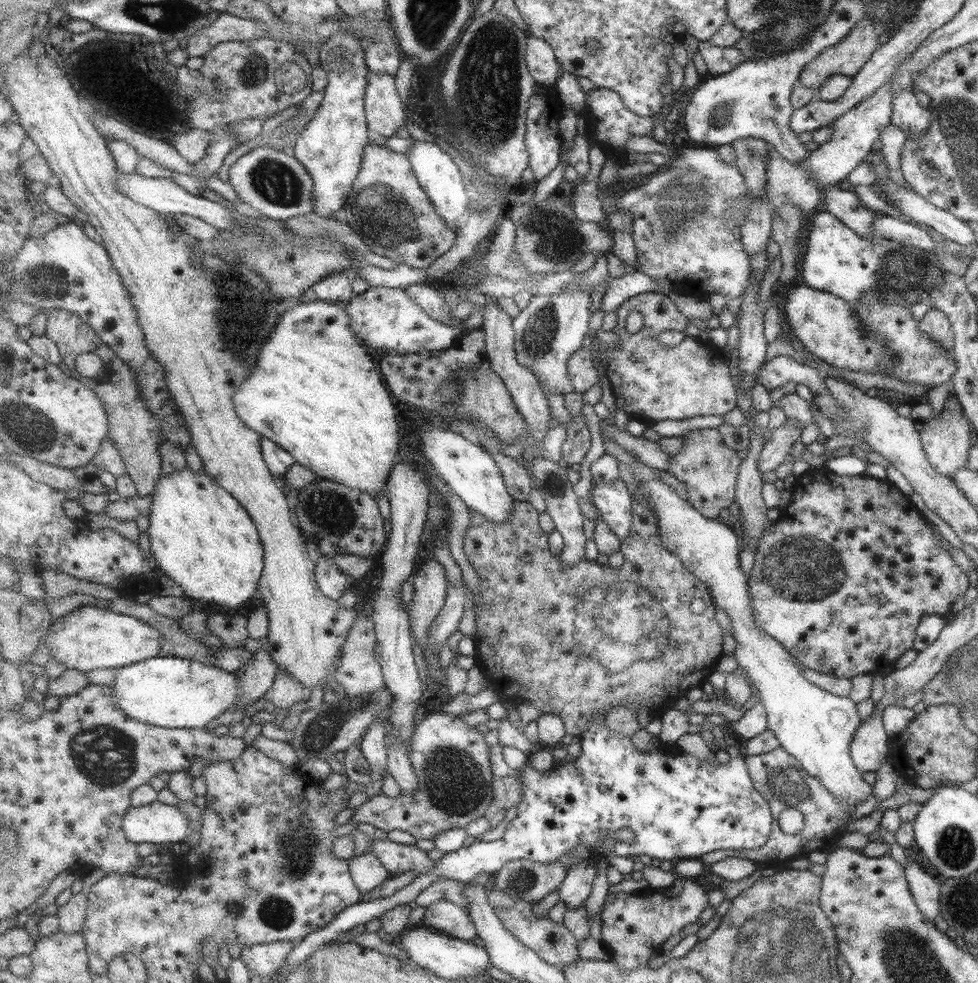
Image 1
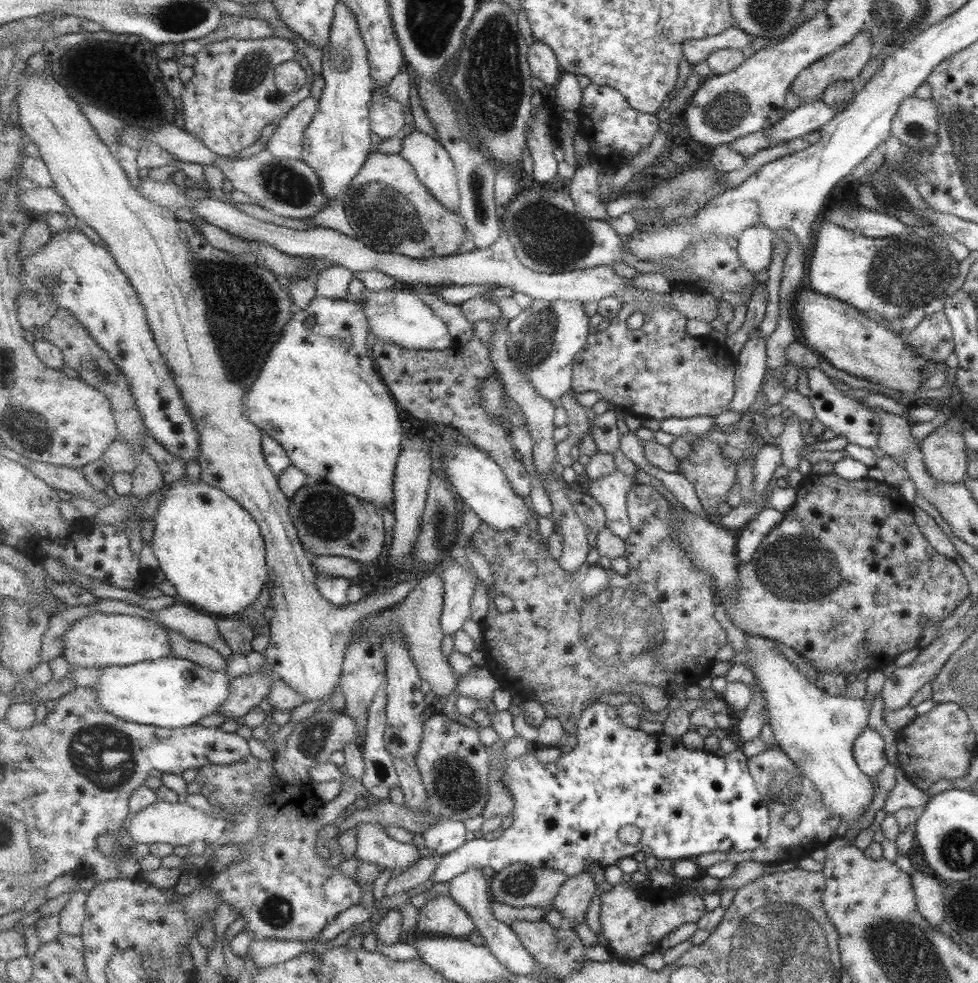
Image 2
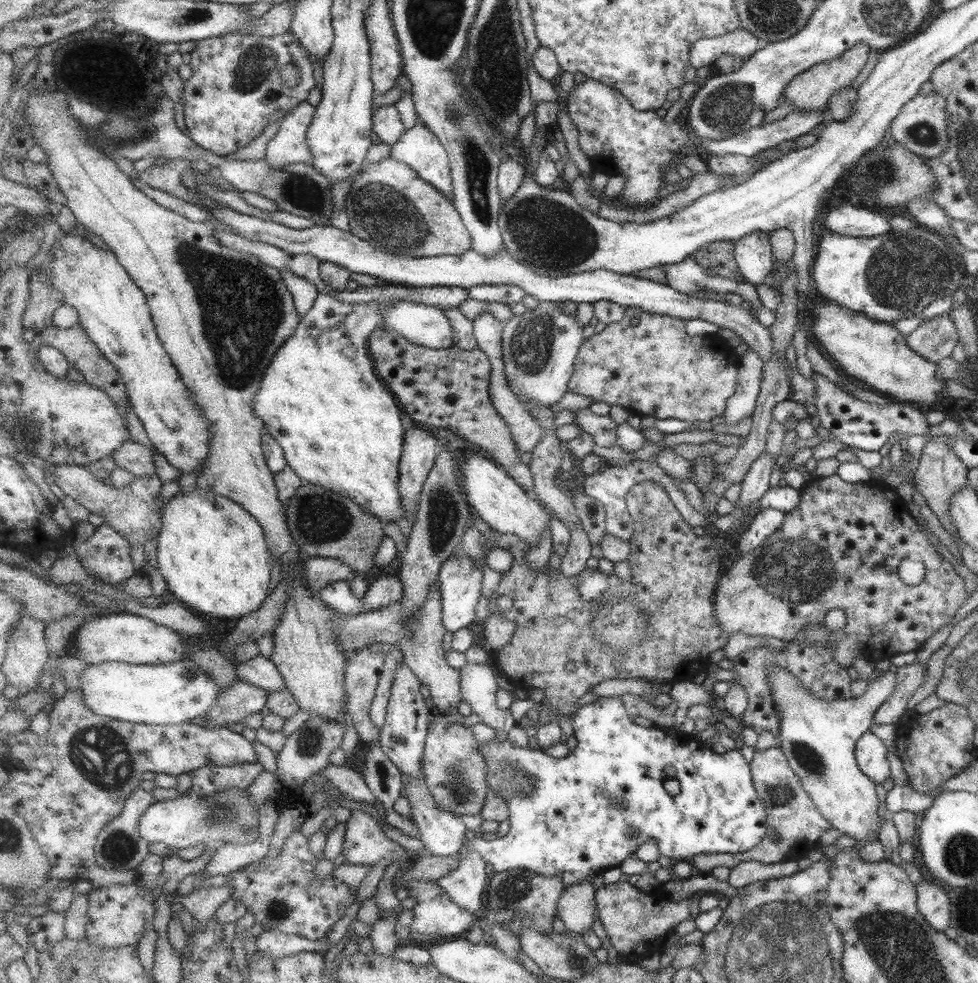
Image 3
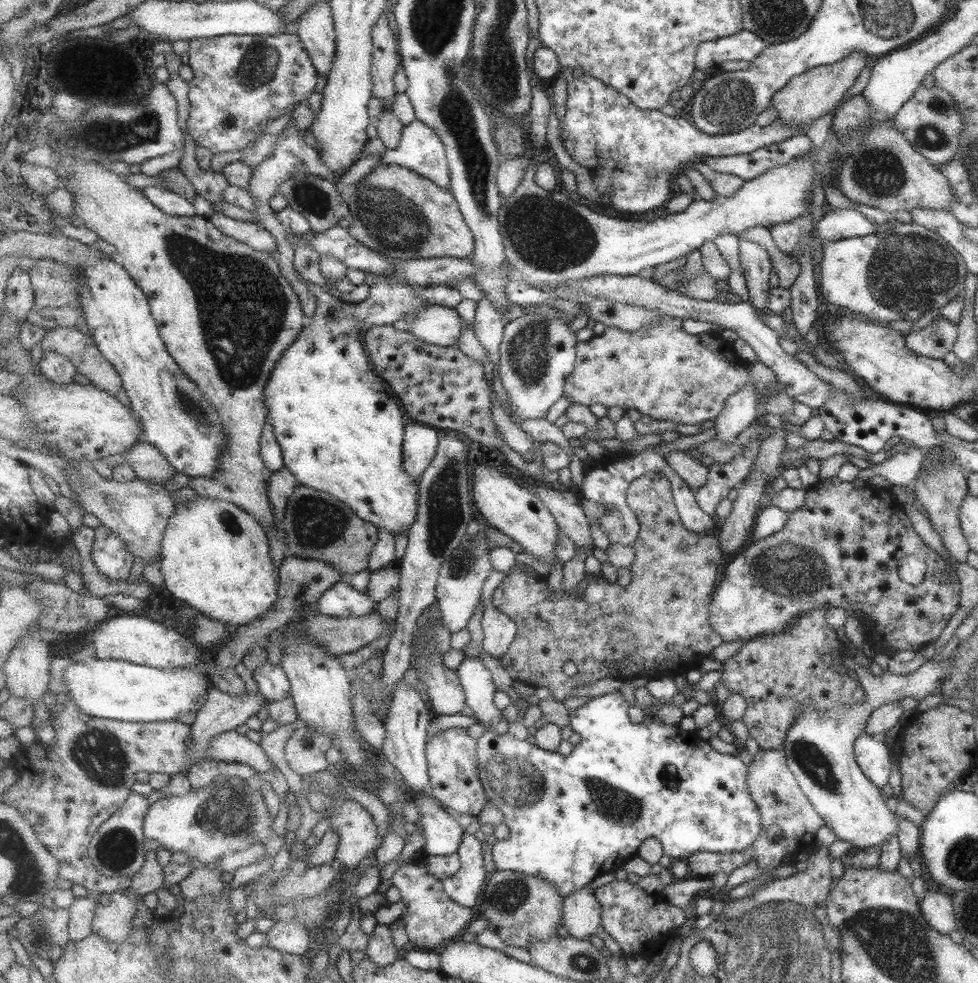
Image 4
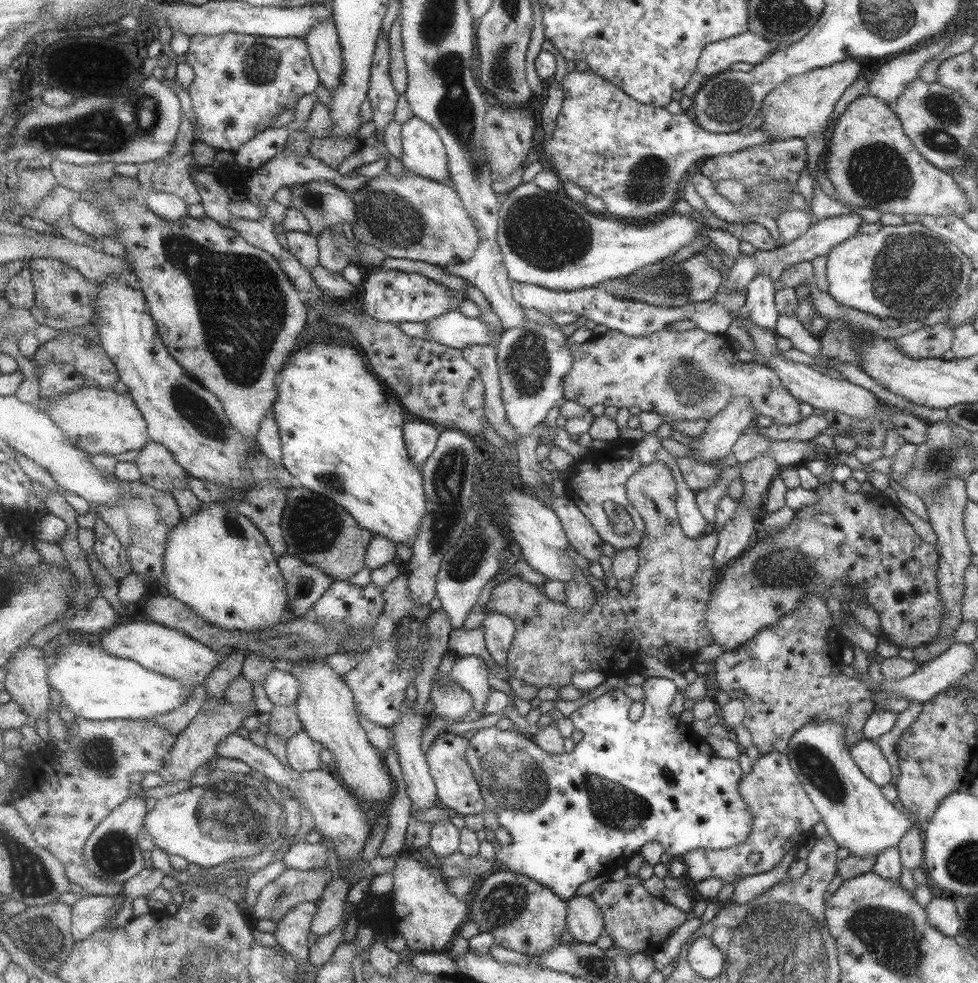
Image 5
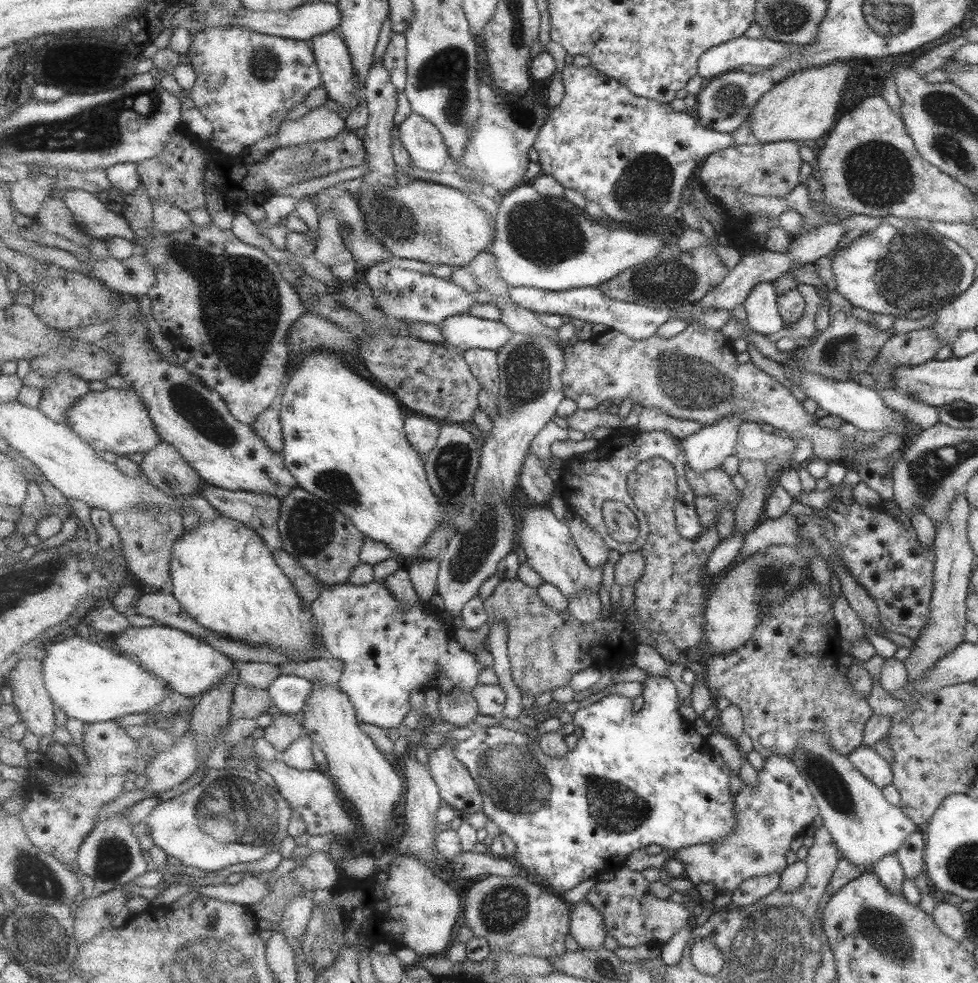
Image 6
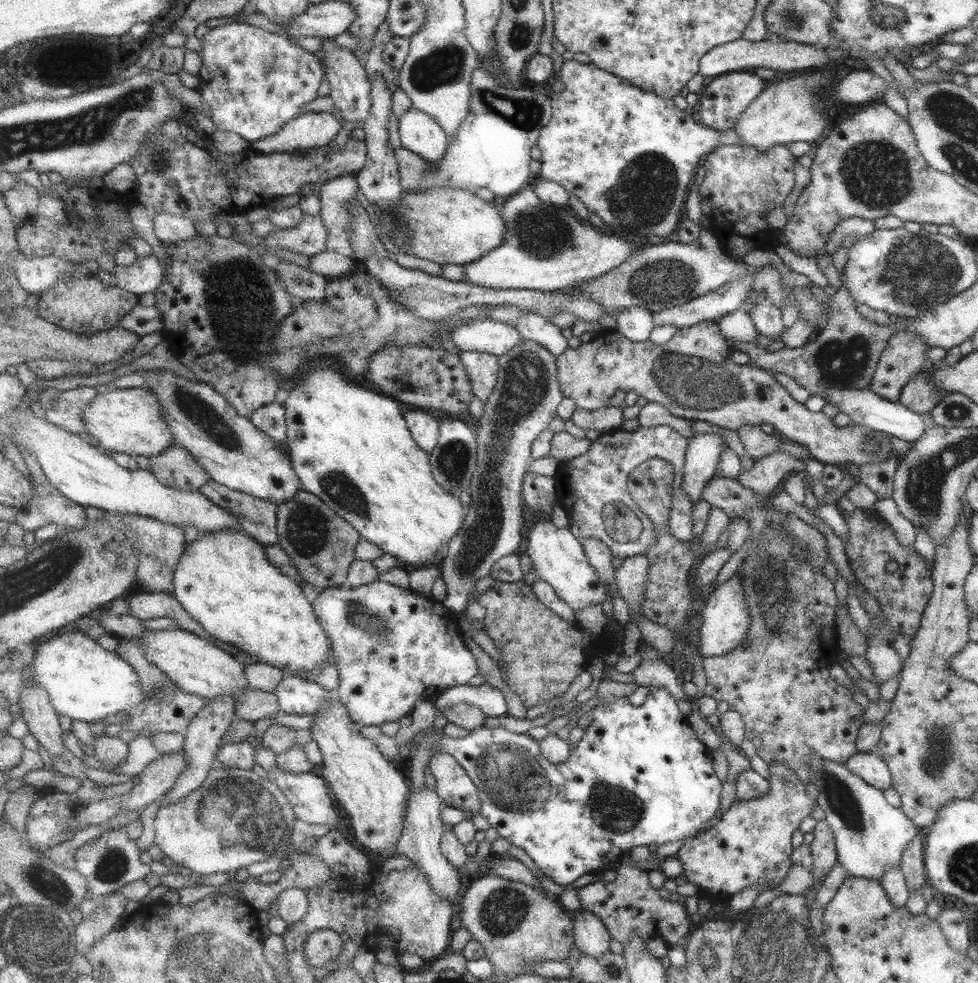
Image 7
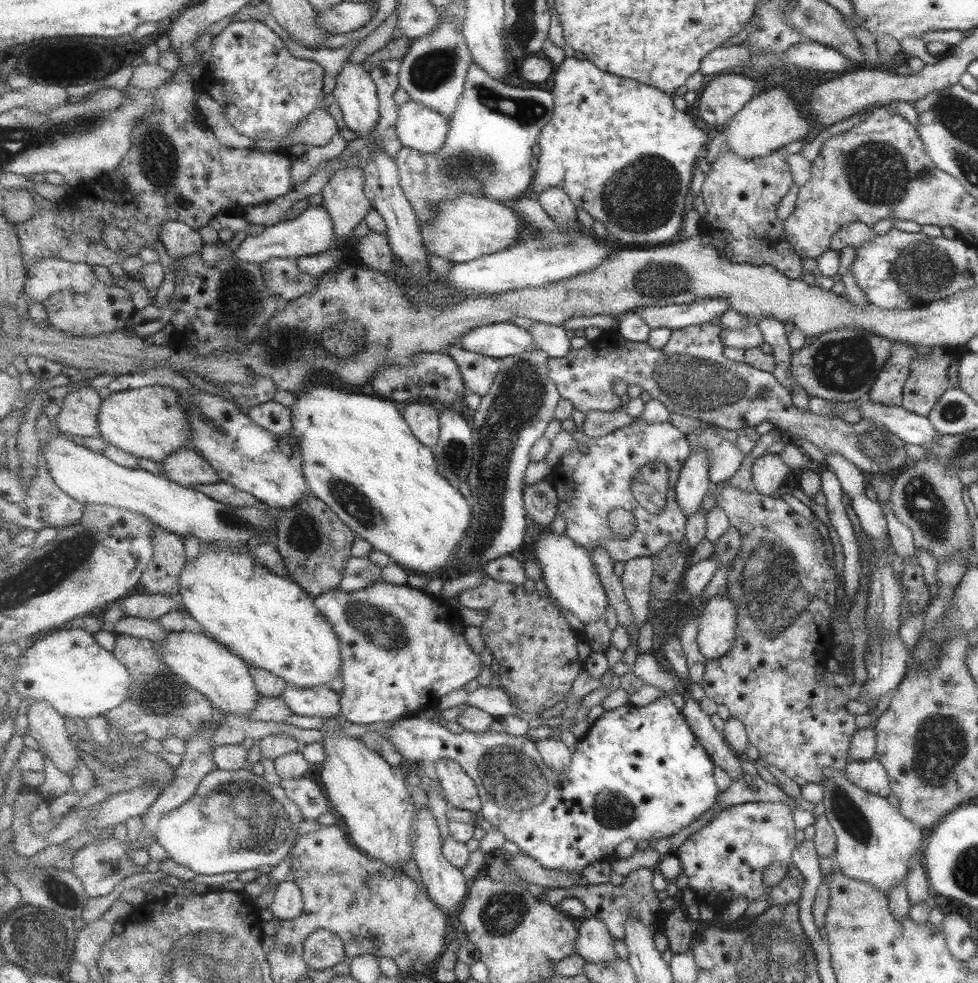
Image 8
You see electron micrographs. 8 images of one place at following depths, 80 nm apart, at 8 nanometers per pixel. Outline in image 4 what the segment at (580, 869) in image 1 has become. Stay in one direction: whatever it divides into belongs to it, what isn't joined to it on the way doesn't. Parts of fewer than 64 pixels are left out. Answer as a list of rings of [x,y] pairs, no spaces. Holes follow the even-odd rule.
[[[589,885],[564,900],[564,925],[578,940],[590,940],[603,926],[602,906]]]

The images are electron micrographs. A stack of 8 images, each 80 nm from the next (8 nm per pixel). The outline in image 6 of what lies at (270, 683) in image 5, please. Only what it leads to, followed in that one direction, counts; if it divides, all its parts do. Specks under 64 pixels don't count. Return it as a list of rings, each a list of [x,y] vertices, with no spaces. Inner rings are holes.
[[[294,674],[279,675],[268,688],[272,701],[284,713],[296,715],[303,712],[313,692],[313,683]]]

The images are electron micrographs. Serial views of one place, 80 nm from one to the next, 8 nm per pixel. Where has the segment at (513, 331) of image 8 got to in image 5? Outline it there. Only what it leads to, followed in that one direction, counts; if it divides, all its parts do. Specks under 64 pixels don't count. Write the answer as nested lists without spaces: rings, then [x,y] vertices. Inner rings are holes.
[[[457,310],[445,312],[426,324],[431,340],[450,348],[463,351],[473,344],[494,345],[495,343],[489,325],[485,325],[481,318],[467,318]]]

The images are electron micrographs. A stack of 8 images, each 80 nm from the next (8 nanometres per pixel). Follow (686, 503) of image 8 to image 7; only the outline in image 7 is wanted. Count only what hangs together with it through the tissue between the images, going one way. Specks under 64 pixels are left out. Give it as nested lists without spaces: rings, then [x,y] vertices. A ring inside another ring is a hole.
[[[715,432],[697,433],[689,444],[684,470],[683,488],[694,502],[703,500],[705,485],[718,471],[723,453],[729,449],[729,442]]]

